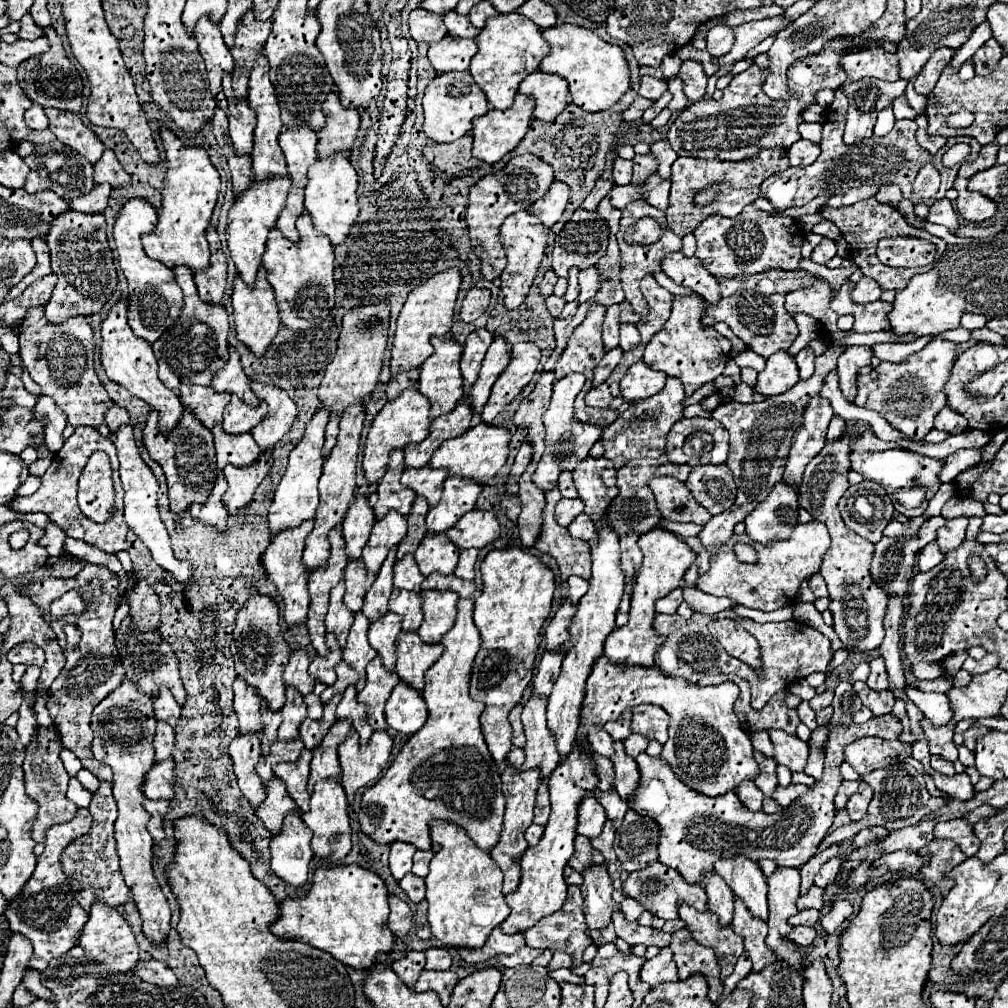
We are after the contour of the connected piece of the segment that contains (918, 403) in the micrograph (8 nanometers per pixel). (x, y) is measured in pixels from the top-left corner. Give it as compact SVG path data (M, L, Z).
M933 338L923 350L907 356L903 362L881 362L867 376L857 376L857 396L853 404L879 412L893 428L909 436L911 440L923 440L933 430L933 420L941 408L947 406L947 394L943 386L951 376L951 368L957 360L957 344Z

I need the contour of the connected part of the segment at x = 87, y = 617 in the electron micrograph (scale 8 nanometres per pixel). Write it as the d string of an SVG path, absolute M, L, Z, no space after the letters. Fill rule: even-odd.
M87 564L85 568L69 580L59 580L59 578L43 578L43 580L33 580L27 586L21 588L23 594L31 598L33 604L37 604L43 610L43 618L47 618L49 626L55 630L59 646L65 648L67 664L61 670L61 674L55 678L55 682L49 688L49 700L47 700L47 710L53 720L59 722L59 734L63 740L63 746L71 750L83 764L85 770L89 770L93 776L97 776L97 760L91 754L91 742L93 742L93 732L89 728L89 718L93 708L107 696L111 694L121 680L125 678L125 670L121 666L119 652L113 642L113 614L119 604L119 592L117 592L119 580L113 572L109 572L105 566L97 564ZM67 590L77 590L85 600L91 600L85 604L85 612L73 614L73 616L63 616L63 618L51 618L49 616L49 606L53 600L61 598ZM63 624L73 624L81 632L81 640L77 648L69 648L65 642L65 632L61 630Z

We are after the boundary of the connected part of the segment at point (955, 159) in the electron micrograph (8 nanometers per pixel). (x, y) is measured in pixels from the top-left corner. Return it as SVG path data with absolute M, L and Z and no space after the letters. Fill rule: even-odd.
M955 144L953 148L949 148L949 150L945 152L945 156L943 156L943 164L945 164L945 166L963 164L963 162L967 160L969 152L971 152L971 148L969 148L967 144Z

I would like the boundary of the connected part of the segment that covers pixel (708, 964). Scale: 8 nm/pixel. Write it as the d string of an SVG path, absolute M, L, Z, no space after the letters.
M687 928L673 932L671 948L679 968L679 978L685 980L695 972L703 974L709 982L709 1000L717 1002L723 992L723 982L719 980L719 964L713 950L707 946L701 946Z

